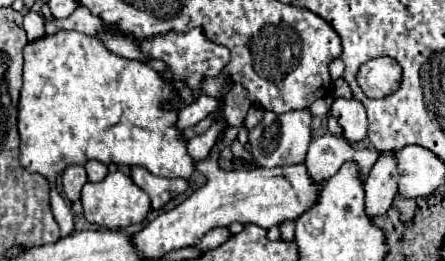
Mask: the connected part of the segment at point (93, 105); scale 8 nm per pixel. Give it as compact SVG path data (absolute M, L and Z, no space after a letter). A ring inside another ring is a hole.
M58 30L56 34L42 36L26 44L22 80L24 84L18 100L20 164L28 172L38 172L48 180L50 204L62 236L68 236L74 230L74 222L72 210L68 208L70 204L64 202L58 192L54 192L54 182L56 176L72 164L84 166L88 160L98 160L102 164L142 166L152 174L164 178L190 178L194 166L192 158L186 152L186 140L182 138L182 132L174 126L176 110L166 112L160 106L160 102L172 98L172 90L162 80L162 76L148 64L116 56L98 38L74 30Z

